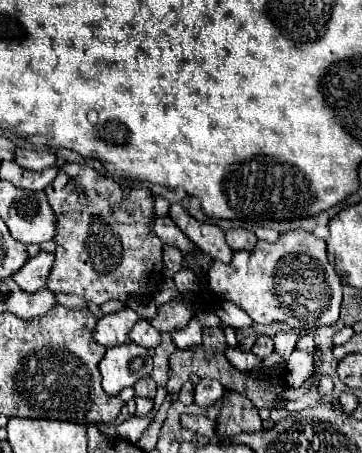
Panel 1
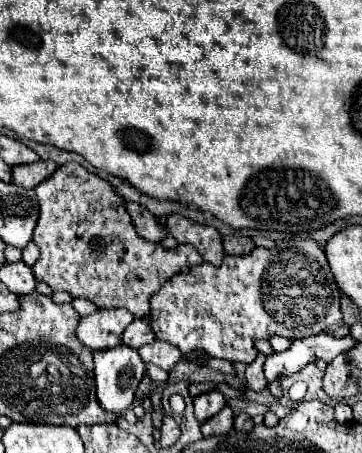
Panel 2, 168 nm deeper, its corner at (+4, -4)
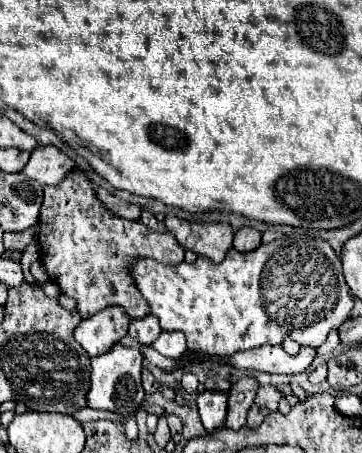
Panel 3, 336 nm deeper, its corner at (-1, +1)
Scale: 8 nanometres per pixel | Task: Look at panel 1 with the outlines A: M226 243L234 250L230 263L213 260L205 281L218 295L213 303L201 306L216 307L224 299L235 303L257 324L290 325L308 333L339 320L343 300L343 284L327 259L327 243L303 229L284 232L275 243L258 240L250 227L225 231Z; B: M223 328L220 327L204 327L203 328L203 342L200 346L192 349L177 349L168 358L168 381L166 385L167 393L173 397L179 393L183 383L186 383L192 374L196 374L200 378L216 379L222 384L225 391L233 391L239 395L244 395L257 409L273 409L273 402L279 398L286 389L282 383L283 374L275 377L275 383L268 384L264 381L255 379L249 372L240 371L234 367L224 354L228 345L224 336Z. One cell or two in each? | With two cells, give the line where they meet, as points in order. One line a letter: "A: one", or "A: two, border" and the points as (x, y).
A: two, border (259, 240), (249, 250), (240, 249), (234, 252)
B: one

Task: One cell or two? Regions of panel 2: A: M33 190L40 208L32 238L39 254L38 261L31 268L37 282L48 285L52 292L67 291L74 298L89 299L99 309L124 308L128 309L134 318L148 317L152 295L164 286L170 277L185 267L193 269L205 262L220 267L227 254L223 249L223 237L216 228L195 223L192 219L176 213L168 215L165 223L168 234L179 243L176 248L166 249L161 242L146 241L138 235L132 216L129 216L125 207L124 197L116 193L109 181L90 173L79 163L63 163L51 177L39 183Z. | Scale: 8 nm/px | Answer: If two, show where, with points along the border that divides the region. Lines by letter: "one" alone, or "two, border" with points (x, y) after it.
A: two, border (179, 243), (186, 242), (191, 244), (198, 251), (204, 262)

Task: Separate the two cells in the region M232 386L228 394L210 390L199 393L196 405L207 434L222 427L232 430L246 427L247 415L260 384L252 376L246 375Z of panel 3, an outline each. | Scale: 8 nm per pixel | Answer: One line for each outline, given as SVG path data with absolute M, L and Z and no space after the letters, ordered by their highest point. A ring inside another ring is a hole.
M246 375L232 386L228 393L228 411L224 427L239 430L246 427L247 415L260 384L252 376Z
M204 390L203 393L199 393L196 405L207 434L224 427L228 411L228 394Z

